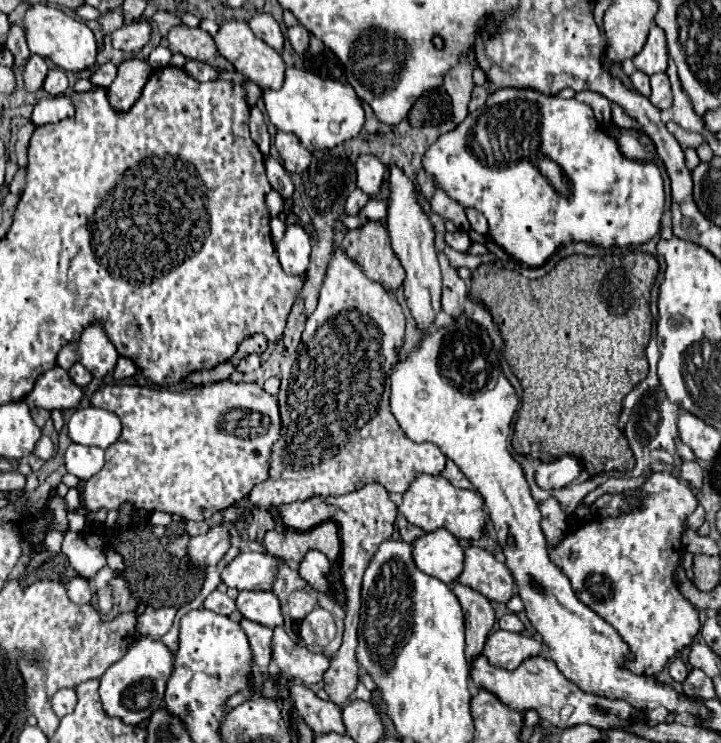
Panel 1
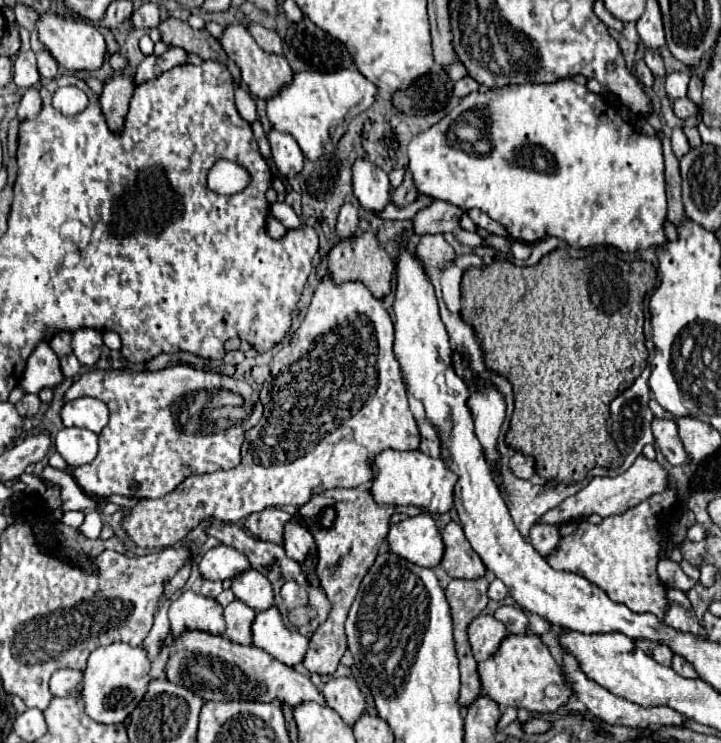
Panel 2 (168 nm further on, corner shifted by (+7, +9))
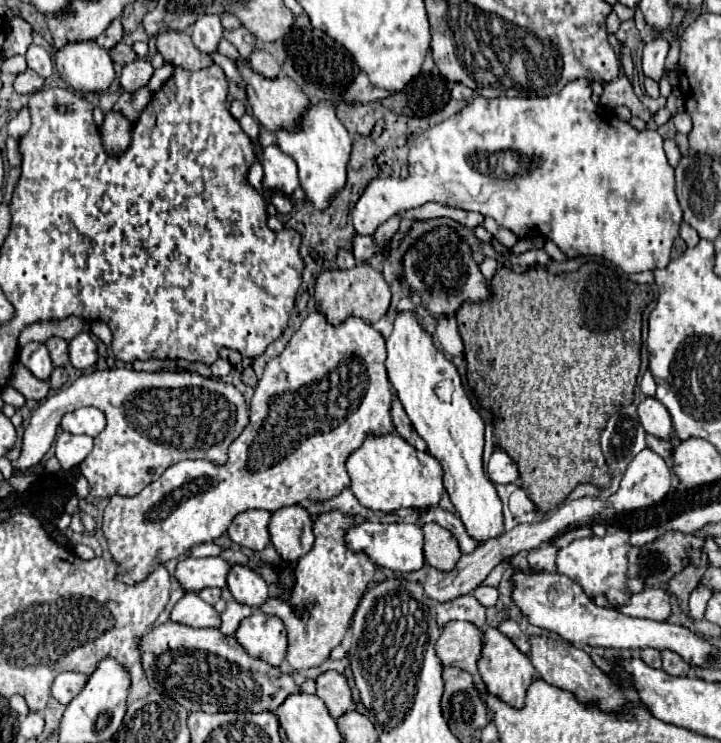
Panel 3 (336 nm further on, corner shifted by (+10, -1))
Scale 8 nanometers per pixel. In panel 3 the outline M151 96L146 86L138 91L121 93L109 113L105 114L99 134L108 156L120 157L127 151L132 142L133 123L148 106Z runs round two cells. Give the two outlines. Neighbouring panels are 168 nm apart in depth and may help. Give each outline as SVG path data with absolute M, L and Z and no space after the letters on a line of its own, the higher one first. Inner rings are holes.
M146 86L138 91L121 93L111 110L124 115L133 124L138 120L145 106L148 106L151 96L149 88Z
M112 110L104 116L99 134L106 154L110 157L120 157L132 142L133 124L124 115Z

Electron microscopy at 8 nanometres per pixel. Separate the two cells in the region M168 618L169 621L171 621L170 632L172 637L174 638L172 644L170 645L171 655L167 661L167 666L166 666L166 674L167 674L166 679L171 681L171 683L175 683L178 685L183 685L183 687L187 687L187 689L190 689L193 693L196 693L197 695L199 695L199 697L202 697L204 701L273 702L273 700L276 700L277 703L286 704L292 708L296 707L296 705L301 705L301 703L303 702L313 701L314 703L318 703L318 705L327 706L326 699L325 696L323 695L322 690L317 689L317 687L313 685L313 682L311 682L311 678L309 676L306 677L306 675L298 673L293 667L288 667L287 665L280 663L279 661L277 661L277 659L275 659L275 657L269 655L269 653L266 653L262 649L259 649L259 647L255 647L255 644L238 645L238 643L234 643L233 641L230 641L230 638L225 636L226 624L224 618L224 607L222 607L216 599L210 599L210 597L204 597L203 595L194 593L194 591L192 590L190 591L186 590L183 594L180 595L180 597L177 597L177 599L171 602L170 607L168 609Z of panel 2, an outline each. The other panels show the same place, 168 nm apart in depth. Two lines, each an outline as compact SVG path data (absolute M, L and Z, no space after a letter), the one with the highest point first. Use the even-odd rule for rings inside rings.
M186 590L171 602L168 618L173 638L192 630L225 636L224 607L216 599L204 597L192 590Z
M192 630L192 631L186 631L186 633L180 634L179 637L174 638L172 644L170 645L170 649L171 649L170 651L171 655L167 661L166 679L171 681L171 683L175 683L178 685L183 685L183 687L187 687L187 689L190 689L193 693L196 693L197 695L199 695L199 697L202 697L204 701L273 702L273 700L276 700L277 703L286 704L292 708L296 707L296 705L301 705L301 703L303 702L313 701L314 703L318 703L318 705L327 706L326 699L325 696L323 695L322 690L317 689L317 687L313 685L313 682L311 682L311 678L309 676L306 677L306 675L298 673L293 667L288 667L287 665L280 663L279 661L277 661L277 659L275 659L275 657L269 655L269 653L266 653L262 649L259 649L259 647L255 647L255 644L238 645L238 643L234 643L233 641L230 641L230 638L226 636L209 634L199 630Z

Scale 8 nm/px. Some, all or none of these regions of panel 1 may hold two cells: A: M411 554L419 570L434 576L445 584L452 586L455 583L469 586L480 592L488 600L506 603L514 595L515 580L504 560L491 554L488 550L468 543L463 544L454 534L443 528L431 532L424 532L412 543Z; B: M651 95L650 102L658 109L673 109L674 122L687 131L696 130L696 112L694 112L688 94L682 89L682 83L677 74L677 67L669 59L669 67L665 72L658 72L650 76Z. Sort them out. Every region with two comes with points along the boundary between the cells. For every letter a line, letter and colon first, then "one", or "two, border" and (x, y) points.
A: two, border (464, 544), (463, 565), (454, 580), (455, 582)
B: two, border (666, 71), (665, 74), (669, 79), (672, 94), (672, 106)

